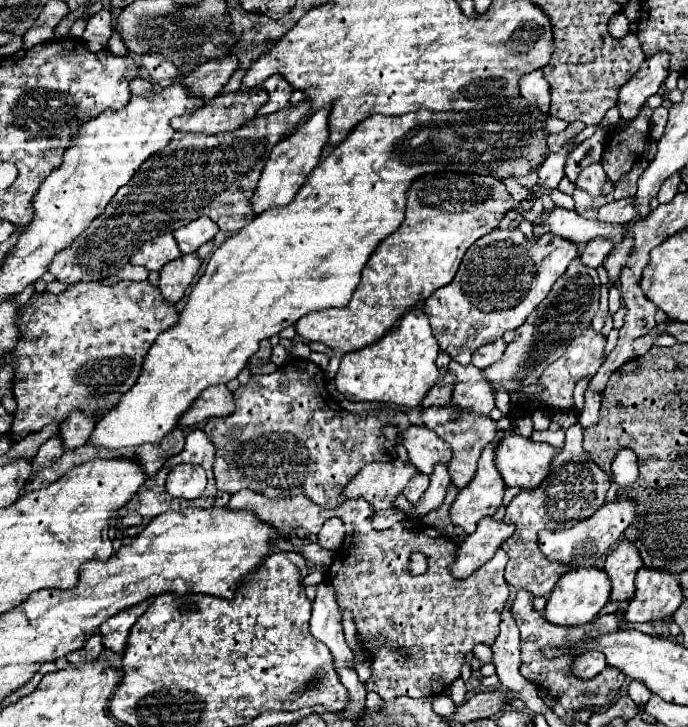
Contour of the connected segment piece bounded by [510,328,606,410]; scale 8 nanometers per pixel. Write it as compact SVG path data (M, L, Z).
M588 328L584 334L580 334L576 340L572 340L572 344L566 348L564 356L560 356L560 360L552 362L544 370L544 374L538 378L538 384L542 386L542 392L534 394L534 400L526 400L522 394L512 394L510 396L510 408L516 410L516 408L520 408L524 404L530 404L530 402L534 402L540 408L554 408L554 410L572 408L574 406L574 398L572 398L574 386L584 378L592 378L596 374L596 370L600 368L600 364L604 362L604 344L606 344L604 334Z

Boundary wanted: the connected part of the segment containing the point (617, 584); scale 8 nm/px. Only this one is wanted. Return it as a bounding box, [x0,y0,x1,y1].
[604,540,642,600]

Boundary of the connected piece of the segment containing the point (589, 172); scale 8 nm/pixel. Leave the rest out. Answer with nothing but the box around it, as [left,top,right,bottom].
[575,162,607,198]

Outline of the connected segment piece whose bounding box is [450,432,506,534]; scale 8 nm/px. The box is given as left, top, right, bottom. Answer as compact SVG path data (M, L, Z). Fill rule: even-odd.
M498 432L496 440L484 448L484 452L482 452L482 456L480 456L480 460L478 460L476 476L470 480L470 484L468 484L466 488L460 488L460 490L458 490L458 494L456 494L456 498L454 498L452 506L450 506L452 522L454 522L460 530L464 530L466 534L472 534L472 532L476 530L476 524L478 524L484 516L494 514L494 512L502 506L502 498L504 498L506 486L504 486L504 482L502 482L502 478L500 478L500 474L498 474L498 470L496 470L496 466L494 466L494 448L496 448L496 444L500 442L500 438L502 438L502 432Z

